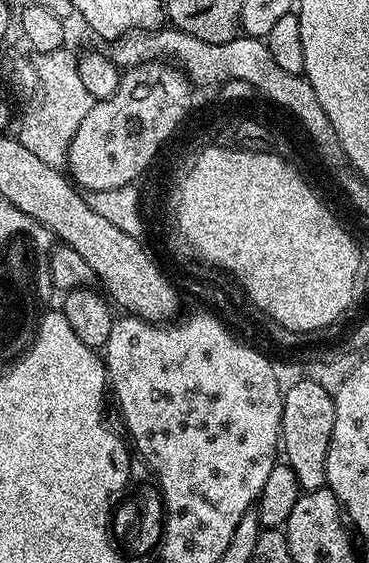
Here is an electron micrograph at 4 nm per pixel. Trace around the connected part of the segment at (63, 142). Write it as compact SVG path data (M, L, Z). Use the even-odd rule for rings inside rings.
M68 46L55 49L51 53L36 53L31 62L37 74L37 87L41 91L41 100L37 108L21 123L19 138L39 161L58 169L66 166L69 157L69 146L75 137L75 129L83 125L83 117L91 113L95 96L87 93L83 77L77 68L78 52L69 51Z

